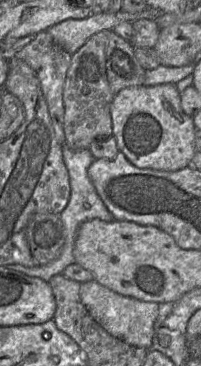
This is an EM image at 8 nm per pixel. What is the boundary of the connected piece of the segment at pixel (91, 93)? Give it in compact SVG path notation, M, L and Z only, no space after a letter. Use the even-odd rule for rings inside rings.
M108 32L94 34L71 55L63 88L64 132L66 145L71 149L88 149L93 141L110 137L113 133L111 104L115 94L108 83L105 55Z

